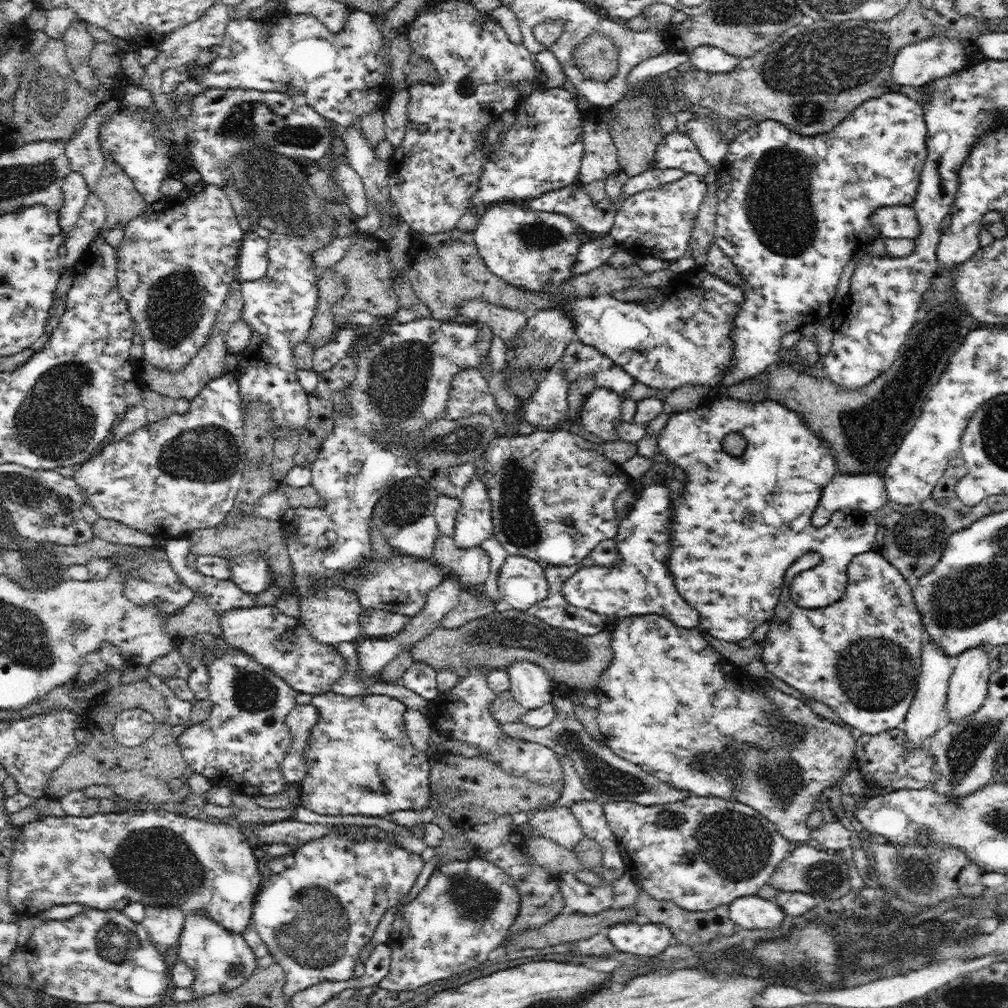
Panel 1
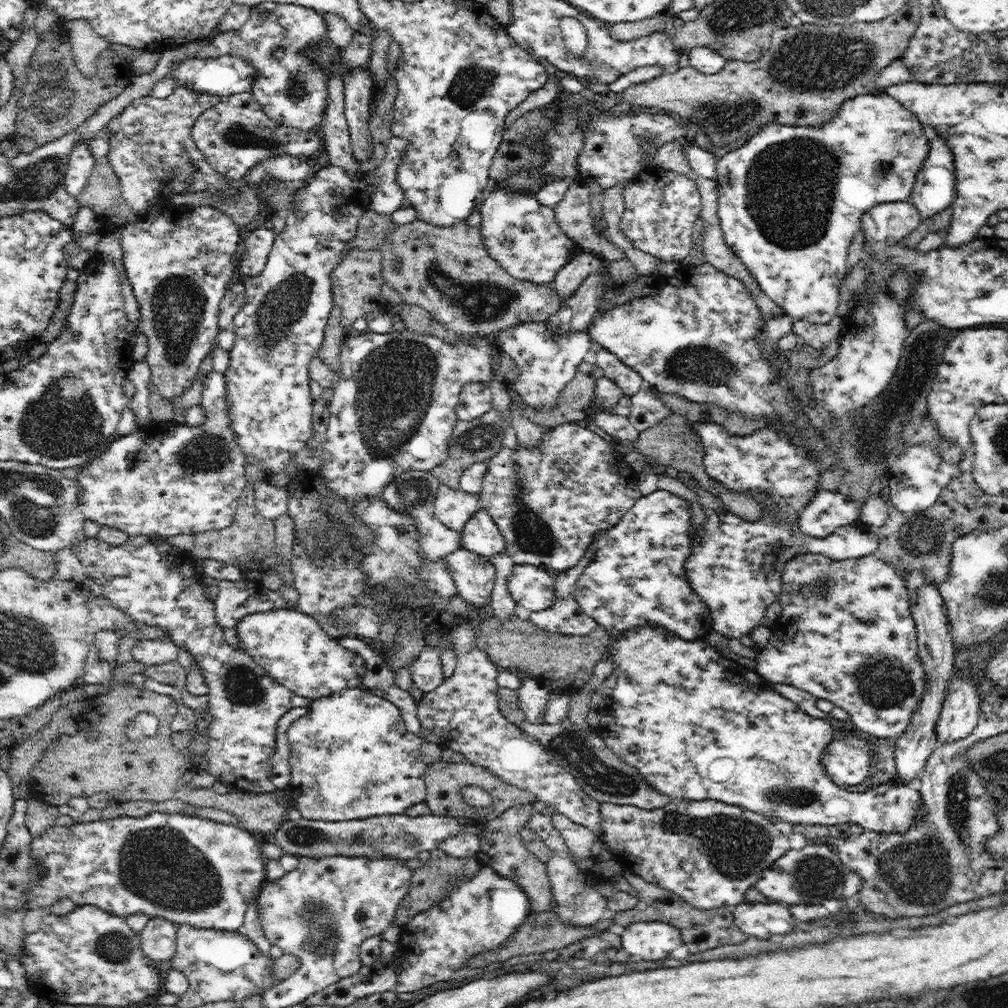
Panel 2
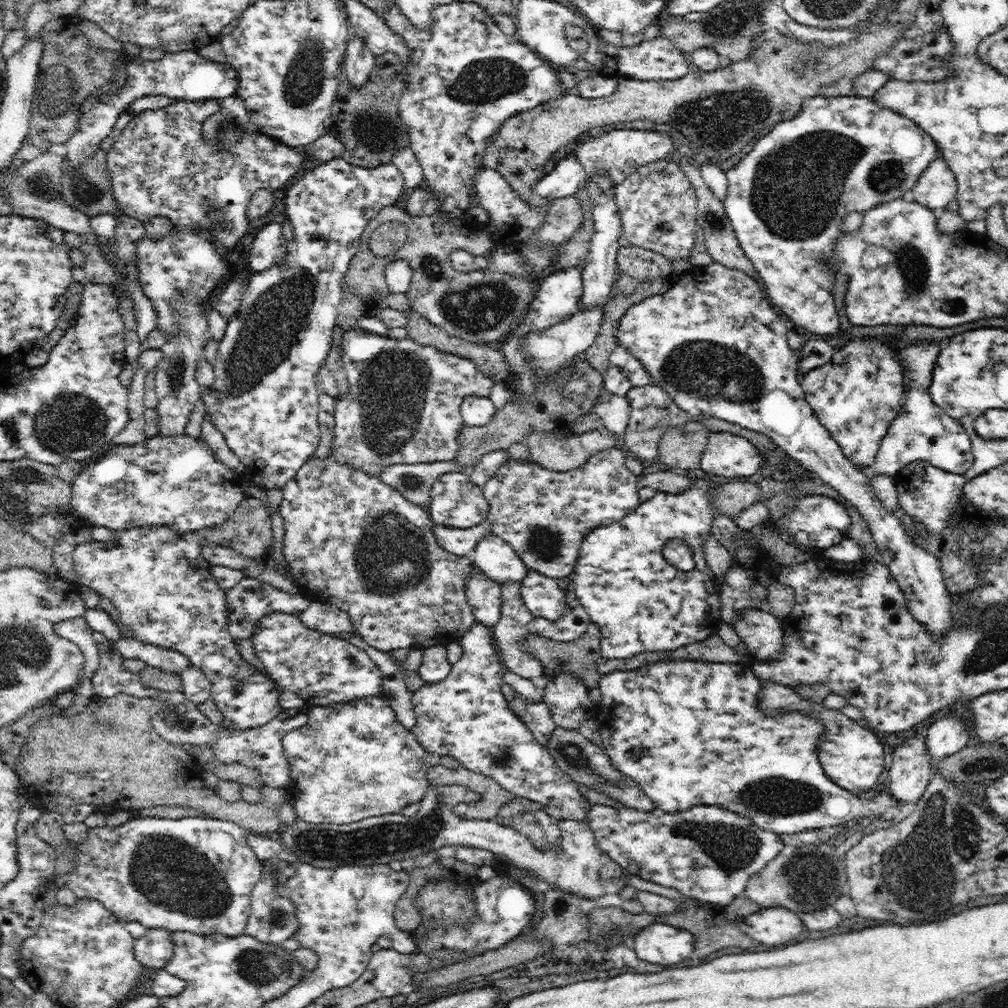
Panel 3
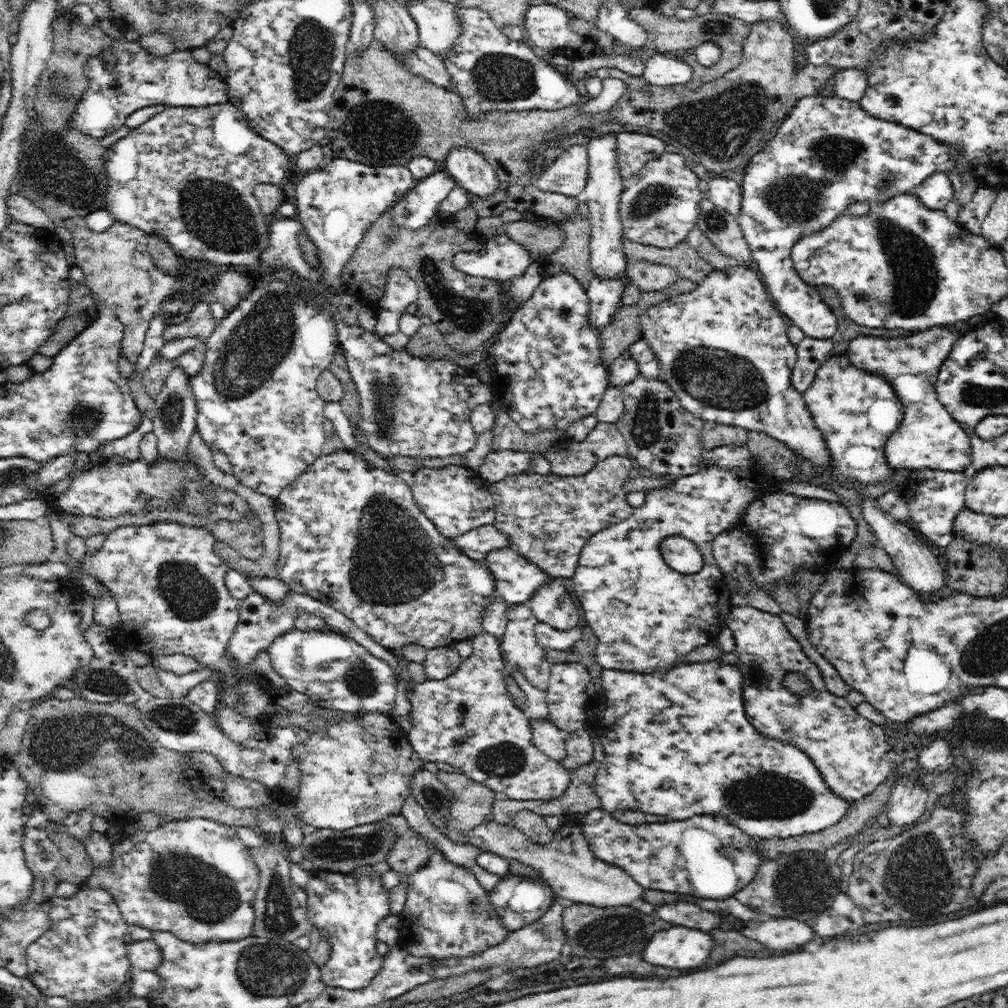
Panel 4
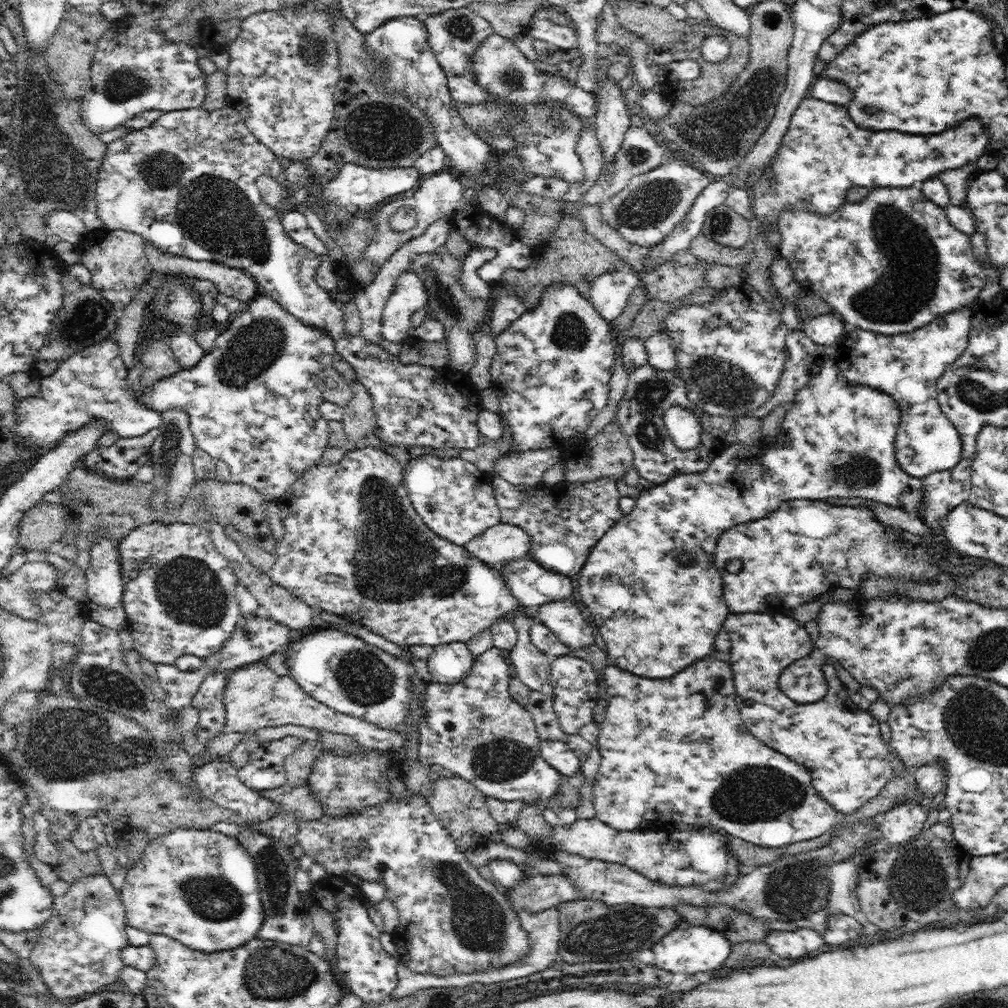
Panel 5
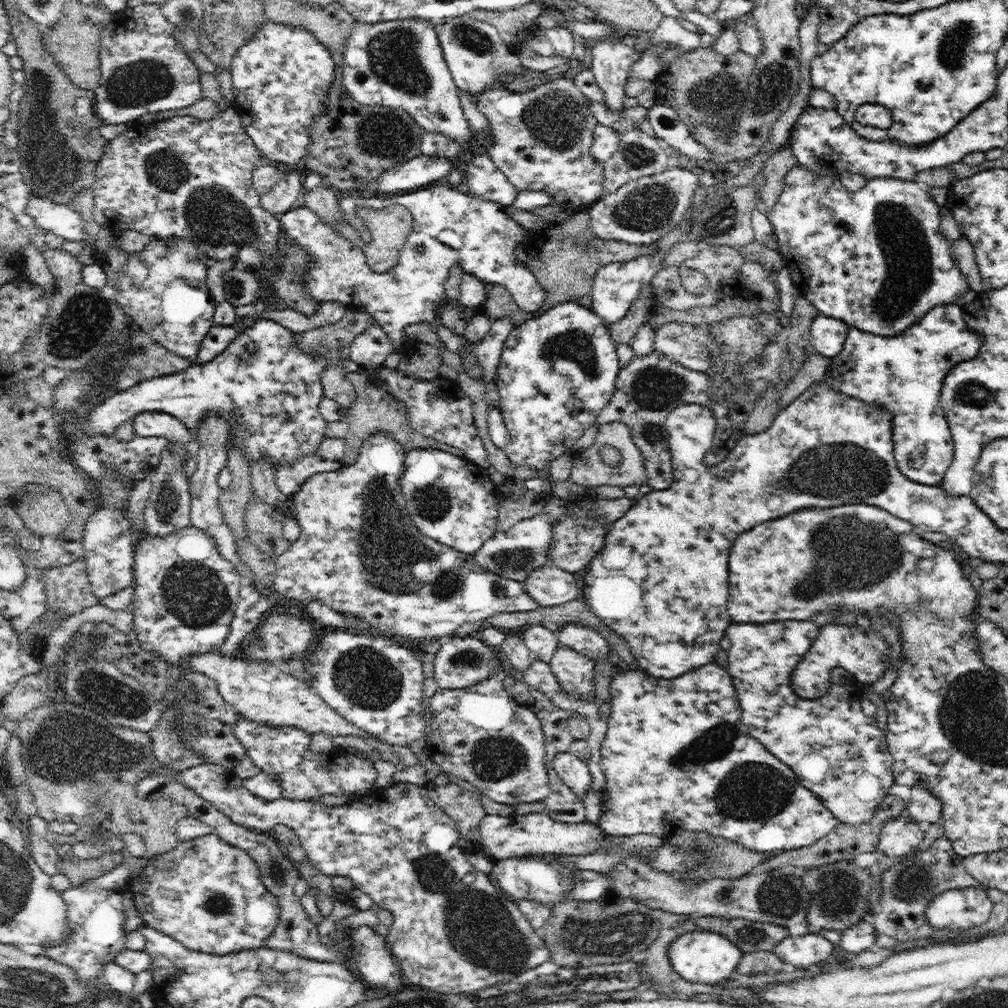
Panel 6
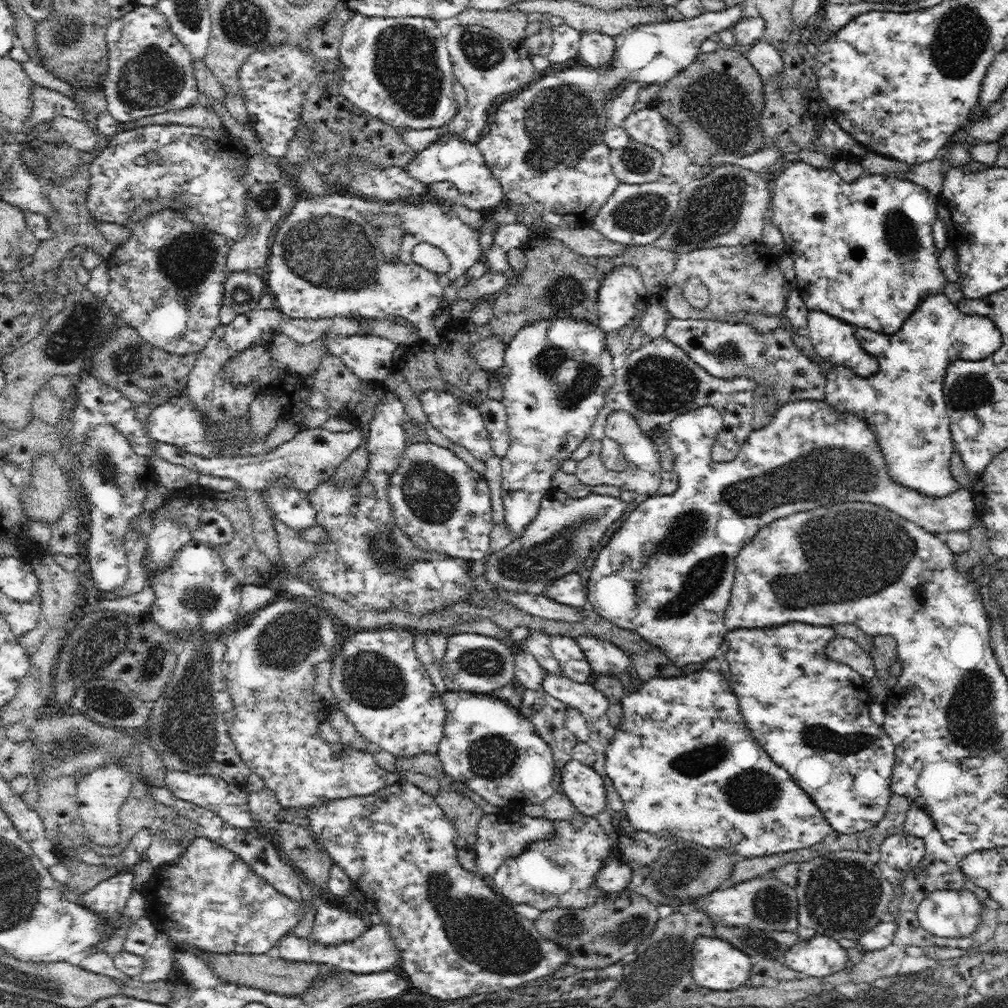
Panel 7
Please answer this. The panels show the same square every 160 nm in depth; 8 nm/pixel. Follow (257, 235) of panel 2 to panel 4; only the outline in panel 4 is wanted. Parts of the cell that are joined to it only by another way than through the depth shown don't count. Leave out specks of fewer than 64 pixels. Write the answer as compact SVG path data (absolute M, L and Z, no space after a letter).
M295 216L272 223L268 228L268 246L260 258L261 270L288 267L300 279L316 282L318 274L314 274L312 265L302 255L298 241L300 234L306 234L306 229Z

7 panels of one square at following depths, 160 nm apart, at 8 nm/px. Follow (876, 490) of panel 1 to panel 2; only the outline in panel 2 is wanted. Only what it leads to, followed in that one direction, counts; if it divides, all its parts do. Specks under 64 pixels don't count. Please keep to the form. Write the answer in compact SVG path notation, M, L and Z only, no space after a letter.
M820 489L802 510L798 526L806 536L826 538L841 526L860 519L862 507L842 493Z

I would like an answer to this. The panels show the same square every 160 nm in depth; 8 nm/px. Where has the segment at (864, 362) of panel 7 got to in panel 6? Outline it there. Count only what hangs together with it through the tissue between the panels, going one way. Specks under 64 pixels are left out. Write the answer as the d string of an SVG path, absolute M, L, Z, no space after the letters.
M818 316L811 324L809 344L822 356L832 358L843 348L849 326L842 320Z

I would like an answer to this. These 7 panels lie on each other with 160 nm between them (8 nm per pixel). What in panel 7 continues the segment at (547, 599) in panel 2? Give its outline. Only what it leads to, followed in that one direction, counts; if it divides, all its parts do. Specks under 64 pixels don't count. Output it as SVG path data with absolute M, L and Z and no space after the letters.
M591 635L576 638L593 673L621 677L630 668L630 655L614 643Z

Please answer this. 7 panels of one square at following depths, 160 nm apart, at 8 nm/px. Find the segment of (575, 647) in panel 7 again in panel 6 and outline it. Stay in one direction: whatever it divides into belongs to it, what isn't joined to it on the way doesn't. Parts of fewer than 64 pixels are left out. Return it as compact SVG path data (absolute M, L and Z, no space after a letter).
M558 646L549 662L560 688L584 701L595 698L594 660L570 648Z

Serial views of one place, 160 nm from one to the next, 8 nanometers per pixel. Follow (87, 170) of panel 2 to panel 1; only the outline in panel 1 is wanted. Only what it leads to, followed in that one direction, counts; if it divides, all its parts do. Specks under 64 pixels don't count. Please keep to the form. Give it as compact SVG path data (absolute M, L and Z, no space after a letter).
M71 170L62 184L62 194L63 204L62 208L58 210L58 225L66 240L67 234L74 228L88 196L88 183L84 181L82 174Z

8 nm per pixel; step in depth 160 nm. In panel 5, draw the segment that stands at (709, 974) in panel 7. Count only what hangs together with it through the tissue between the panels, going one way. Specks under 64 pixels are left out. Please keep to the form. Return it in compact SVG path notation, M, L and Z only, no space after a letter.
M685 924L666 933L652 947L655 957L653 966L670 970L670 972L686 972L686 974L718 970L718 968L722 968L724 960L730 954L730 944L731 942L716 929L702 925Z

